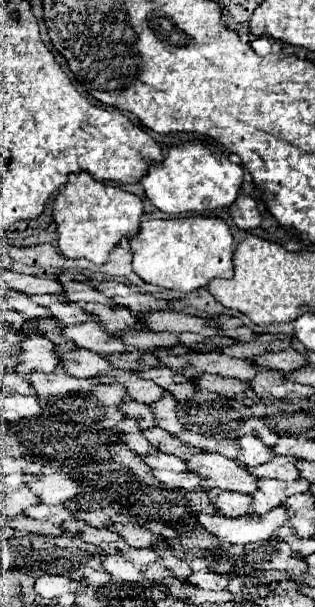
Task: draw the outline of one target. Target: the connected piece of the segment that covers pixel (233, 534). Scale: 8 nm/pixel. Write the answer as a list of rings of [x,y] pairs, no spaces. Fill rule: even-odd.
[[[280,506],[264,515],[244,515],[244,517],[220,517],[220,515],[196,515],[198,523],[224,543],[256,543],[270,539],[272,531],[288,522],[288,510]]]

